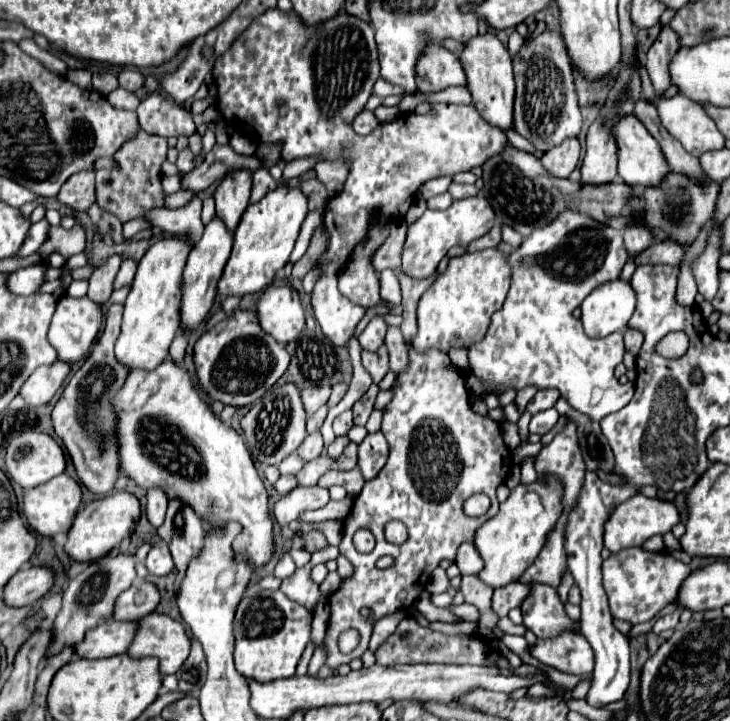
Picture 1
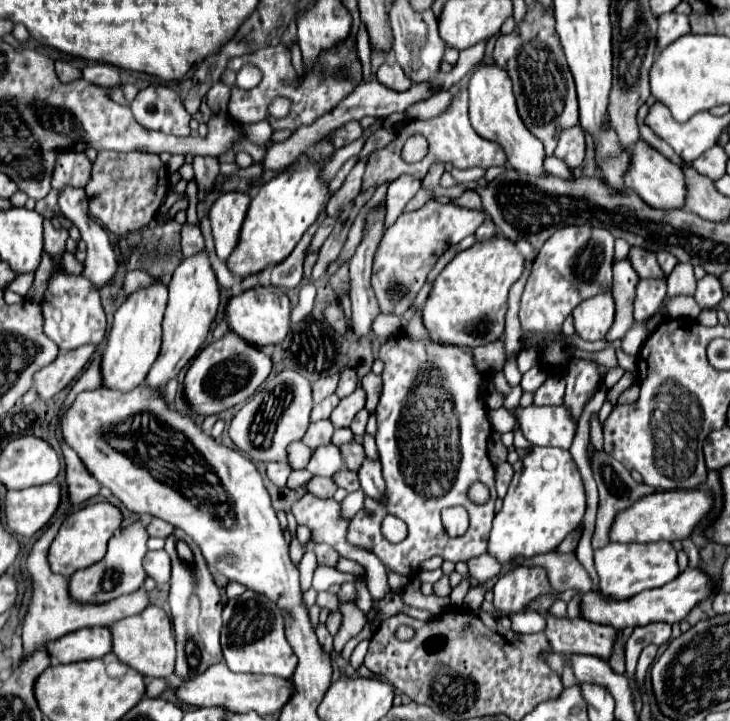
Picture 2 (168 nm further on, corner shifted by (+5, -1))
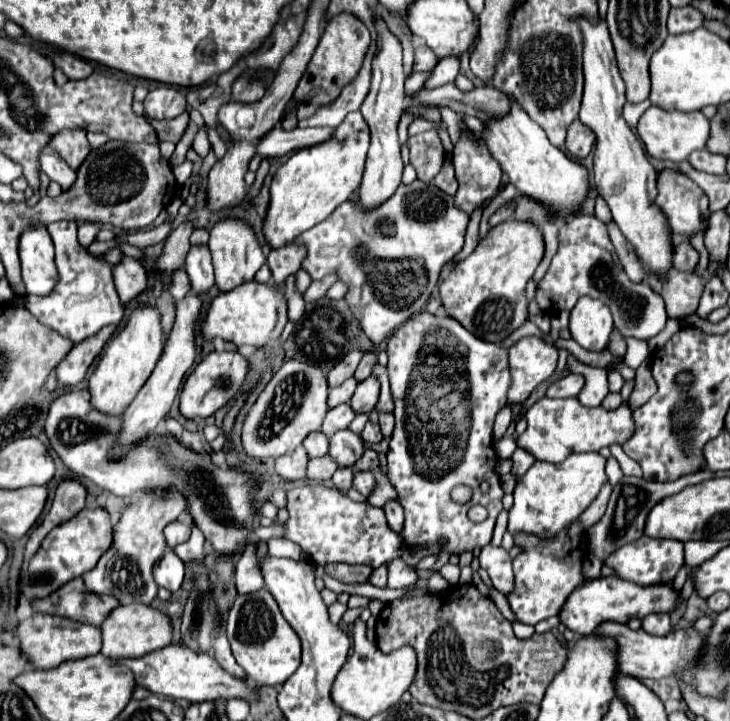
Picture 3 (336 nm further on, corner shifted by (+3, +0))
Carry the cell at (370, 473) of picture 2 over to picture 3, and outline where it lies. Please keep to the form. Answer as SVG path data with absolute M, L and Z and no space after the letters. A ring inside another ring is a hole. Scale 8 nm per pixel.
M389 502L389 504L383 506L383 510L385 510L385 514L387 514L387 522L389 522L391 530L393 530L395 534L401 534L401 522L405 520L401 504L399 504L399 502Z

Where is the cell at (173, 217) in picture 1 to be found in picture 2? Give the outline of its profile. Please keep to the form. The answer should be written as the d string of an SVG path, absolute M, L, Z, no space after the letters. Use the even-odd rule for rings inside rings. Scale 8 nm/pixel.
M185 223L183 229L181 229L181 249L183 249L185 257L195 255L195 253L201 251L203 247L205 247L205 241L203 241L203 235L201 235L201 231L199 231L199 225Z

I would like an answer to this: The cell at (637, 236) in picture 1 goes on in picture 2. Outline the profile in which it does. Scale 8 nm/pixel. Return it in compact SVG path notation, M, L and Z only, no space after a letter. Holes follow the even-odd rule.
M633 247L633 249L629 249L627 259L631 259L639 277L665 277L661 267L657 265L657 259L655 259L653 251L647 251L643 247L639 247L639 249Z

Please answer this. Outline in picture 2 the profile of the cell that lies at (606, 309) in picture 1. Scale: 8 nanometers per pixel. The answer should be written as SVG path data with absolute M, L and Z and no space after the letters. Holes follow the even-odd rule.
M611 291L585 299L573 309L575 333L585 341L599 341L615 321L615 299Z

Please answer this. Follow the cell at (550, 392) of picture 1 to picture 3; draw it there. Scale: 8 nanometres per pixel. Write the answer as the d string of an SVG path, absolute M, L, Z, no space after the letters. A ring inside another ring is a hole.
M569 374L547 390L549 398L575 398L585 384L583 374Z

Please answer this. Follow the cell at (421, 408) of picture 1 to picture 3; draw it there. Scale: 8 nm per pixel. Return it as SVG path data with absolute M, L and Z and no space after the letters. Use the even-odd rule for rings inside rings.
M417 312L409 322L399 326L387 344L389 354L389 382L391 394L395 398L395 432L389 442L387 462L389 462L389 480L399 492L399 502L405 508L405 526L401 538L407 546L419 546L425 542L433 542L445 538L445 550L451 554L461 554L463 550L477 550L491 542L493 526L497 514L503 510L501 498L503 488L499 484L499 476L495 474L497 452L493 448L493 422L497 412L507 404L509 390L509 364L507 364L507 348L501 344L481 342L465 330L455 318L435 316L431 312ZM447 354L447 358L443 356ZM425 360L437 362L427 368ZM449 360L449 362L447 362ZM449 366L457 366L457 374L451 376ZM481 482L489 482L489 490L481 492ZM457 484L467 484L473 488L473 498L467 504L455 504L451 500L451 490ZM475 504L487 508L487 518L483 522L471 522L467 518L467 510Z

